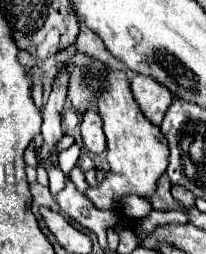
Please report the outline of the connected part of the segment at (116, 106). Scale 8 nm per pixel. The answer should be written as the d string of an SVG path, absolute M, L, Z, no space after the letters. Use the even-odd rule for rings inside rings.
M110 71L106 75L106 81L110 85L108 91L104 91L98 97L98 109L104 121L104 135L108 139L106 159L108 159L108 175L98 187L88 187L84 193L98 209L112 209L114 201L122 199L124 195L138 195L138 197L152 197L158 187L158 177L166 173L168 165L168 145L160 131L160 127L154 127L146 117L138 111L138 105L132 97L130 83L126 79L124 71Z

